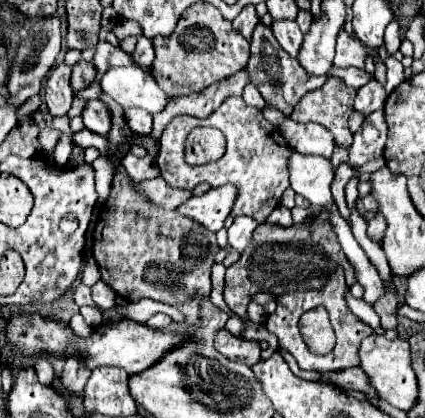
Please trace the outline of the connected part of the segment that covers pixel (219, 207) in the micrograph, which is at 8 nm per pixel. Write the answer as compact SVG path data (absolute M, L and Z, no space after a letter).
M234 186L210 188L202 196L192 196L184 204L180 204L176 210L180 212L180 216L186 216L206 226L210 232L218 232L224 226L224 220L228 218L232 210L234 198L236 198Z

